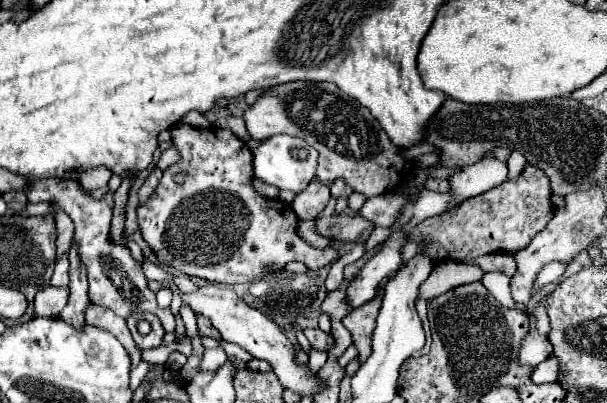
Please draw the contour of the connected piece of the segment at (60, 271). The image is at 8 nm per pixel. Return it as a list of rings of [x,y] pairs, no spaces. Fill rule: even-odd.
[[[64,254],[56,260],[56,268],[54,268],[54,274],[52,274],[54,286],[66,286],[68,284],[68,266],[70,266],[68,254]]]

